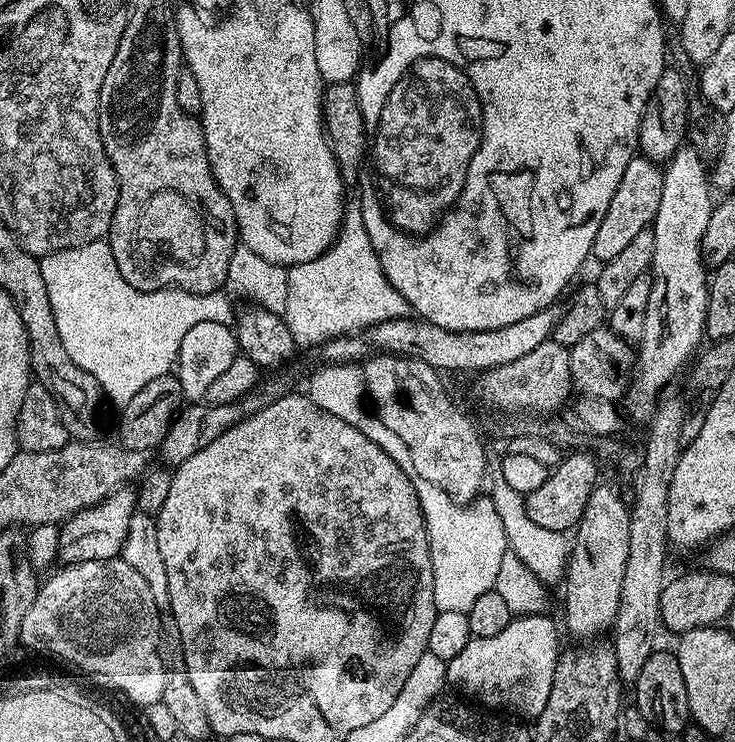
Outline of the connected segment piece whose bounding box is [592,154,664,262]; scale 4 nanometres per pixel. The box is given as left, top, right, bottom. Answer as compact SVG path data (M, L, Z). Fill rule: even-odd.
M642 155L630 158L626 170L622 174L622 182L618 182L618 190L614 190L614 199L602 218L602 226L598 226L598 234L594 234L592 256L603 262L614 258L644 228L649 227L658 214L658 206L662 202L662 182L664 173L657 161Z

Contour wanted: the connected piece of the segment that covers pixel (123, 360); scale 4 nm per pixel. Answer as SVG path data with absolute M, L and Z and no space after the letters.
M107 239L46 254L39 262L66 354L100 383L101 393L116 410L124 408L146 382L173 371L182 338L198 322L231 325L234 320L234 307L223 291L200 296L183 288L143 292L130 286L114 262Z

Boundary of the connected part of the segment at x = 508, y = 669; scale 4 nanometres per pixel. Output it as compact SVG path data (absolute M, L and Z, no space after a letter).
M537 614L535 616L516 616L510 622L510 626L506 626L506 630L502 630L499 634L494 634L494 638L473 638L469 640L466 650L462 650L462 654L458 654L455 658L447 661L448 680L452 684L457 684L464 692L473 692L476 696L488 700L492 710L500 710L496 708L512 708L511 715L516 718L524 718L520 716L529 716L535 718L542 714L542 710L546 710L546 698L550 698L550 686L552 685L552 675L556 669L556 661L558 659L558 647L556 648L556 628L552 625L551 615Z

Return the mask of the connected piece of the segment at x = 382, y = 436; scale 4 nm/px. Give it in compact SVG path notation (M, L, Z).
M328 364L320 367L324 368L318 369L308 380L308 389L306 389L308 399L322 410L334 414L334 418L342 418L342 422L350 422L350 426L362 430L362 434L366 434L366 438L370 438L370 442L374 442L379 448L386 450L386 454L390 454L390 458L394 458L394 462L398 462L402 471L411 473L410 446L406 446L406 442L402 442L402 438L398 438L398 434L394 434L394 430L387 428L366 403L363 371L356 364Z

